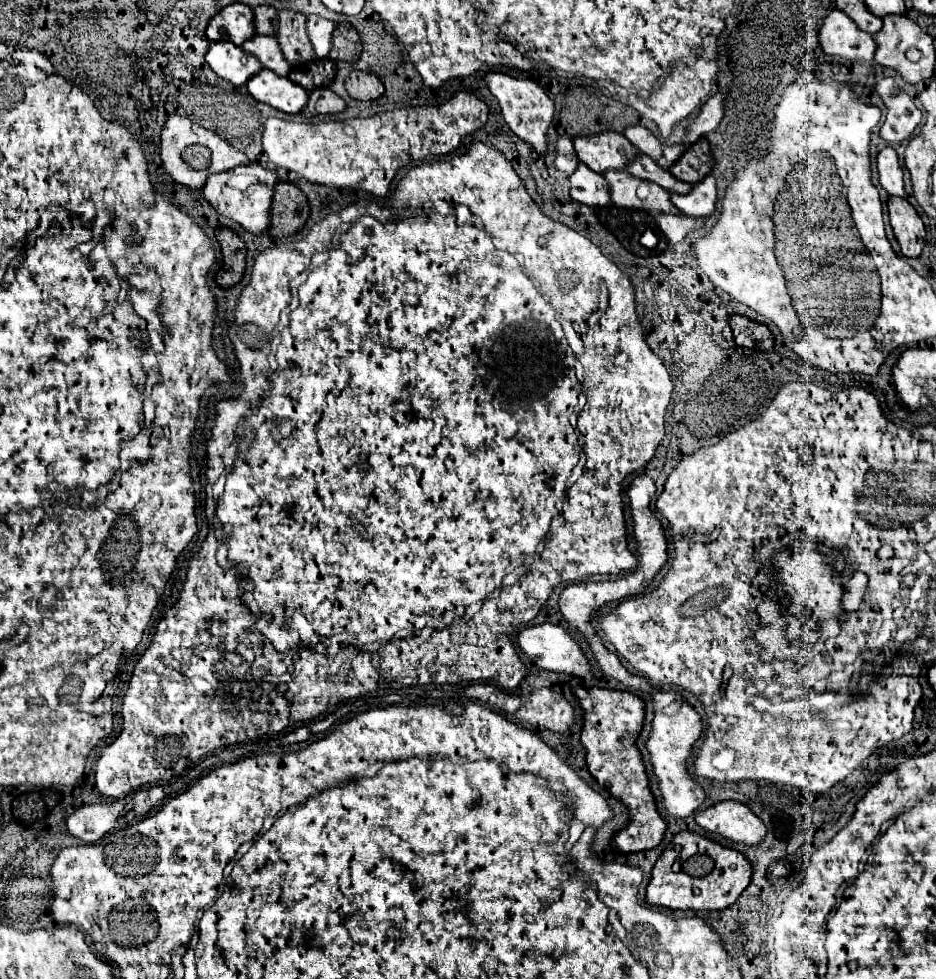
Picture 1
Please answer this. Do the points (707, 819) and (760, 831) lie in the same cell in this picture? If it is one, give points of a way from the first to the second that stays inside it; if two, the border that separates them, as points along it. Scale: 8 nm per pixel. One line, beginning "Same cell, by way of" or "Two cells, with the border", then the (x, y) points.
Same cell, by way of (738, 827)

